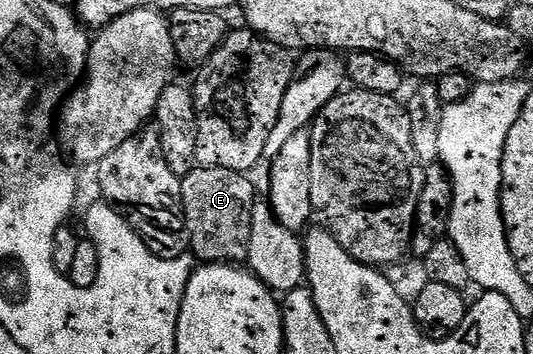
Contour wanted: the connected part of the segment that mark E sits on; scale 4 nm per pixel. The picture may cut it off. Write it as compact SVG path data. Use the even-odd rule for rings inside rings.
M199 165L182 178L185 231L190 235L193 257L199 263L246 262L252 240L252 208L256 201L254 186L246 178L249 177L241 170Z

